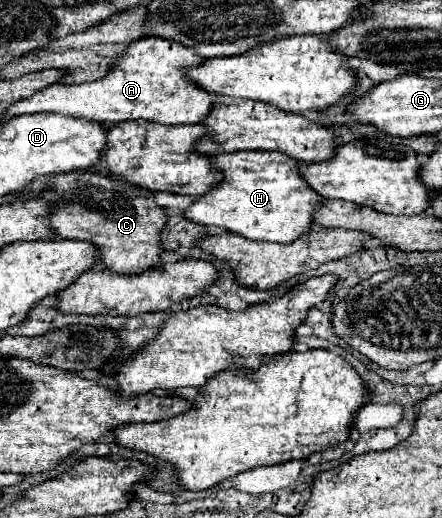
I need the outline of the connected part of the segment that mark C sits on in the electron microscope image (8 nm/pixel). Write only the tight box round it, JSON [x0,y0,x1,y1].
[42,171,168,275]

